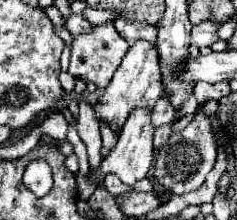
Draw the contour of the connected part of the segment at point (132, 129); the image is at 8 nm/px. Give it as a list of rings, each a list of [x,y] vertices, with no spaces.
[[[136,108],[136,112],[132,112],[132,116],[128,116],[128,120],[124,122],[122,132],[118,134],[118,144],[116,148],[110,152],[108,158],[104,158],[102,166],[98,172],[90,174],[90,180],[96,184],[98,178],[106,176],[108,172],[118,174],[118,178],[126,184],[126,186],[134,186],[138,180],[142,180],[152,164],[154,158],[154,148],[152,148],[152,136],[154,136],[154,126],[152,126],[152,118],[150,118],[150,108]]]

